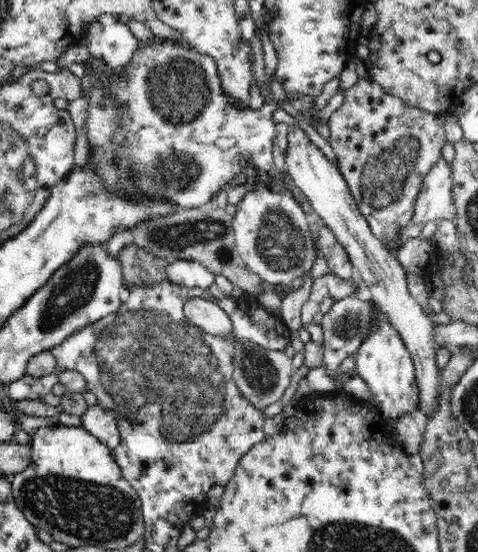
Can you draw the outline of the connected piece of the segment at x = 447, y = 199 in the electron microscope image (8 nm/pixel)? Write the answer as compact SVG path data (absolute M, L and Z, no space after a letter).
M441 157L422 183L410 222L399 230L397 239L393 243L387 242L390 252L396 252L396 248L404 246L410 238L420 237L426 222L454 221L457 211L454 206L452 186L451 166Z

